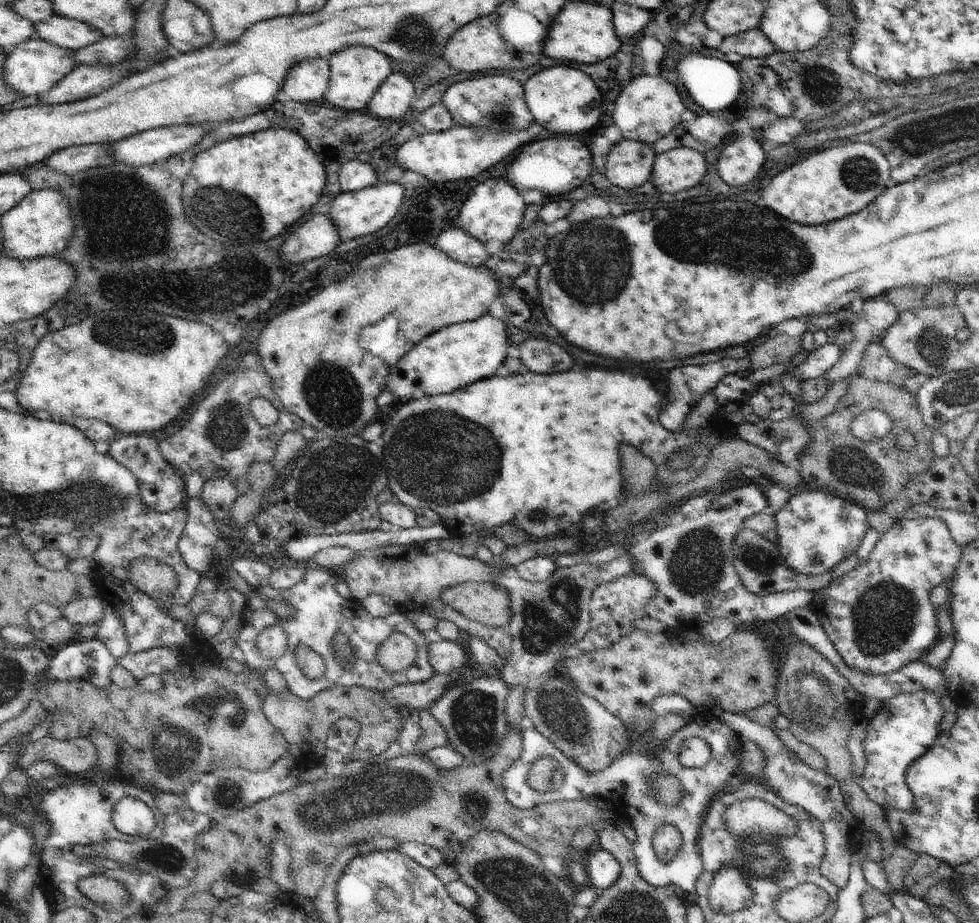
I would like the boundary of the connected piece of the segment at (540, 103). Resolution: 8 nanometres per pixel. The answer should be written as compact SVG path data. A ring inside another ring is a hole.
M568 63L537 72L523 84L523 89L534 120L546 128L549 135L571 136L594 130L604 114L600 109L602 92L585 72Z

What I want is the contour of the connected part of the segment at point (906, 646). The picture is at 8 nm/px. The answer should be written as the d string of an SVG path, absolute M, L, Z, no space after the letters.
M938 516L934 518L922 517L917 519L898 519L894 521L892 528L881 534L876 546L868 556L863 559L857 566L842 577L834 579L830 586L821 588L813 594L812 609L818 617L822 628L826 631L828 638L833 642L839 655L849 667L854 667L859 671L864 671L869 675L892 674L900 670L907 664L916 662L926 654L942 637L942 632L938 627L936 614L938 607L930 600L930 591L944 582L948 583L954 574L961 557L961 548L952 540L948 525Z

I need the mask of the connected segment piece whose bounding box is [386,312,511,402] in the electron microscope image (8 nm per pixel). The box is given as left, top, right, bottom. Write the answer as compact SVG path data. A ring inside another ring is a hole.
M489 312L476 320L441 328L438 332L433 332L423 338L398 361L394 368L391 368L386 389L395 394L396 401L402 402L419 399L426 395L454 392L457 388L494 375L498 367L506 360L506 350L510 344L504 319L495 318Z

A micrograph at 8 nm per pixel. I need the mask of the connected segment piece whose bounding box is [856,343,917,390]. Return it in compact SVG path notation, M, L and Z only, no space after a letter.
M870 343L858 361L859 374L870 380L880 382L892 382L900 388L906 389L901 383L902 378L909 379L917 375L905 366L895 363L886 352L886 349L878 343Z

